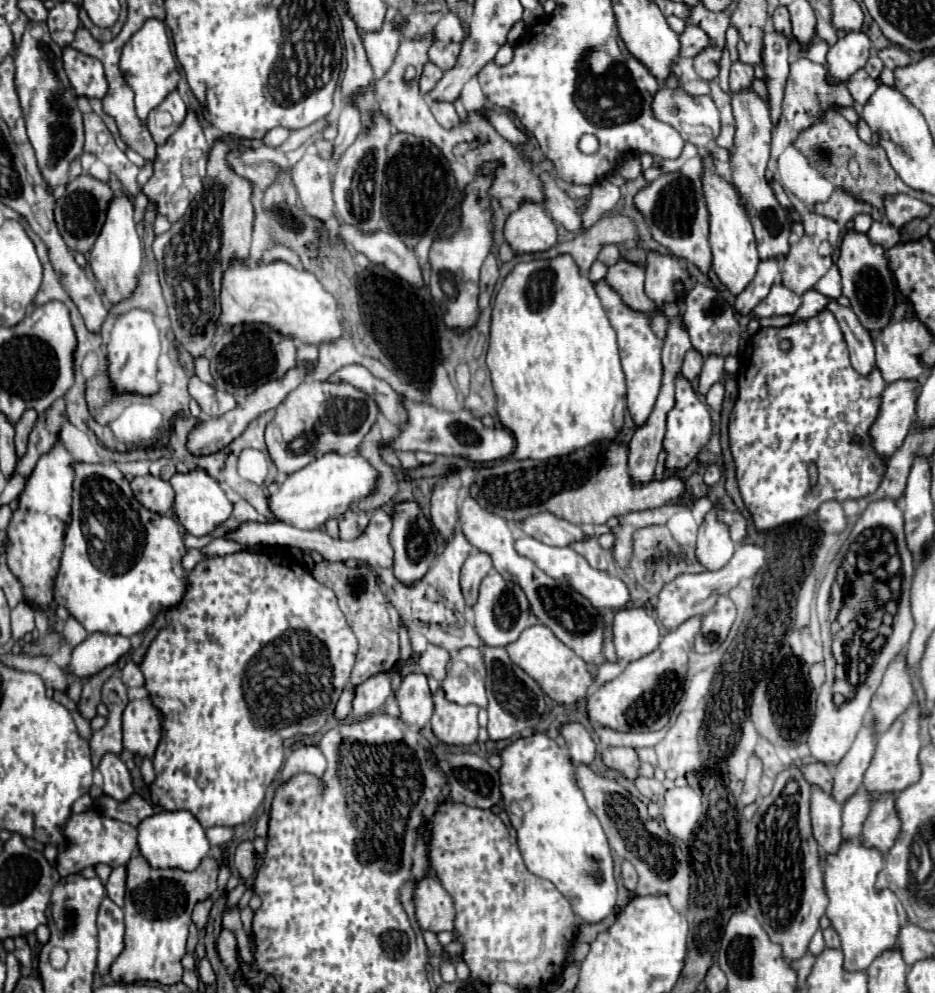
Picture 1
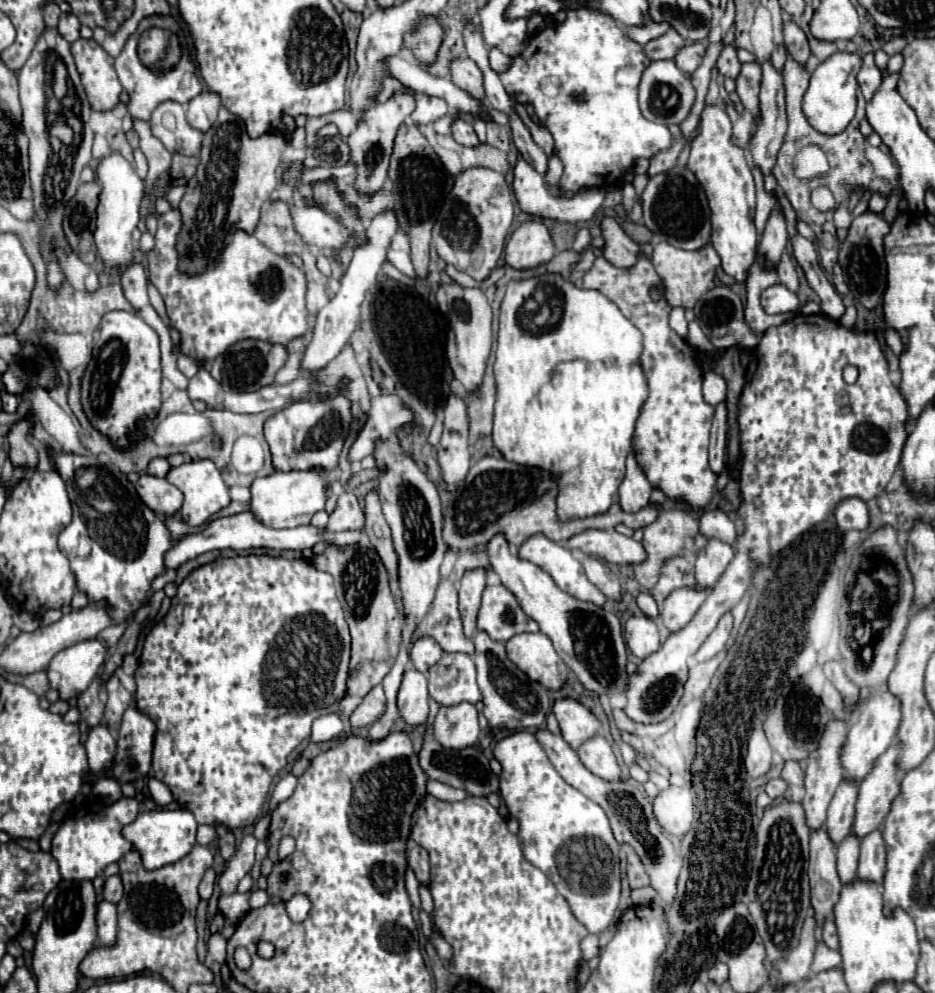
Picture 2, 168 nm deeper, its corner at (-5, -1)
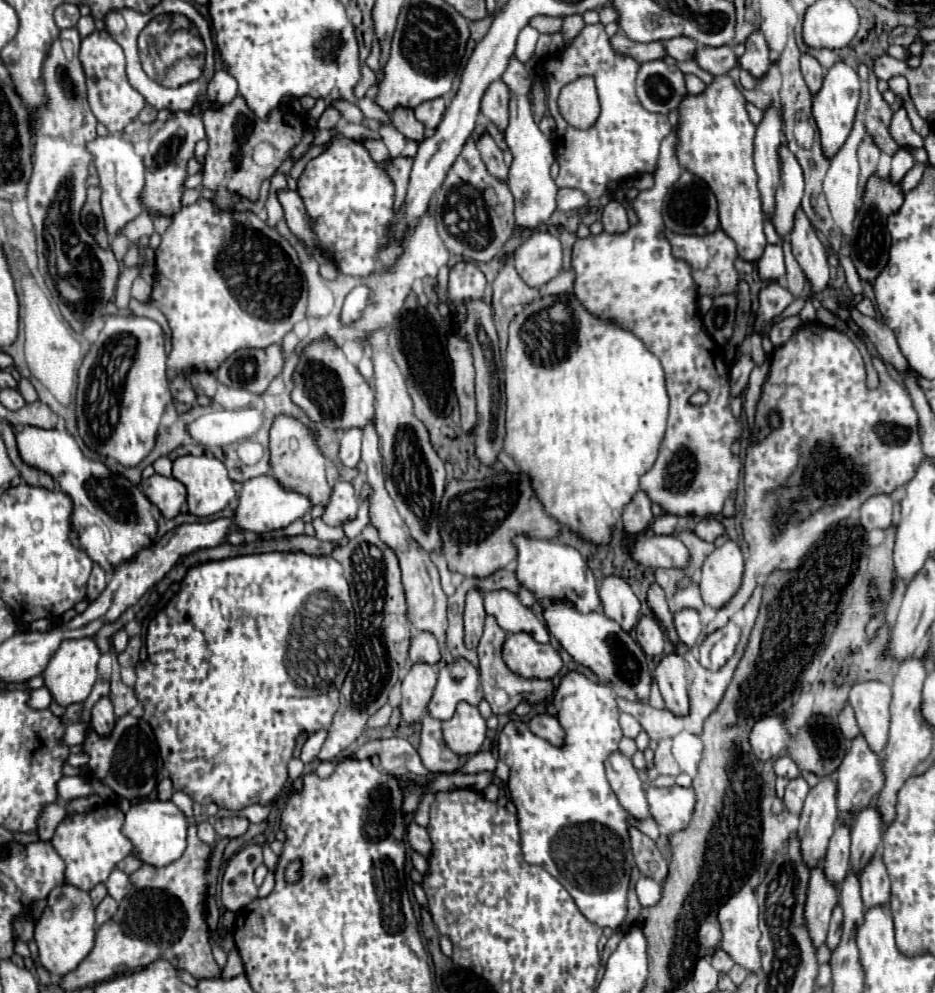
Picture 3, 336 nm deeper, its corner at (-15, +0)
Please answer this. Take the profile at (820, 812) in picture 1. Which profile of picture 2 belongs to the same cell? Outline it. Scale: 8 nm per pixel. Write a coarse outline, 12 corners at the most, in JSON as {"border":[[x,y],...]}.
{"border":[[811,830],[811,904],[817,926],[833,914],[837,846]]}

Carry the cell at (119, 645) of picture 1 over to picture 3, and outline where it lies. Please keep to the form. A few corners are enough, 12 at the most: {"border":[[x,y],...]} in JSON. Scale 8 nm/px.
{"border":[[89,637],[63,641],[41,673],[53,701],[83,703],[99,653]]}

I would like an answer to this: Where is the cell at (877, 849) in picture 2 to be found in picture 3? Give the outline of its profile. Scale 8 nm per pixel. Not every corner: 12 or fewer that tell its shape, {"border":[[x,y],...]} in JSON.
{"border":[[881,857],[859,875],[865,911],[887,905],[891,885]]}

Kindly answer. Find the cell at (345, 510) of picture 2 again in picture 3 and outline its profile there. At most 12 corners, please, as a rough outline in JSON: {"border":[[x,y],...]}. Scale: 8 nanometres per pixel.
{"border":[[353,485],[331,487],[321,519],[333,527],[355,519],[359,499]]}

